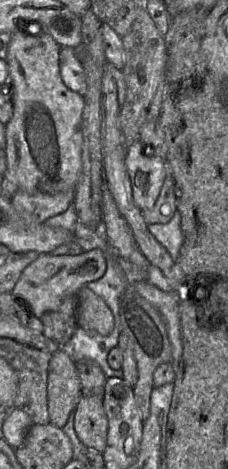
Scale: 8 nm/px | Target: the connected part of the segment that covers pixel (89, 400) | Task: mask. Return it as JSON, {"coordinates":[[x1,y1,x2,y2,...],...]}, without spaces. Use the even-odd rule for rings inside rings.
{"coordinates":[[83,393,74,410,74,429,88,449,103,453,107,445,108,420,103,397]]}

